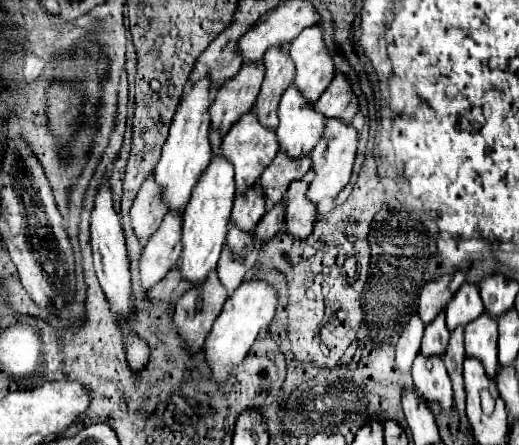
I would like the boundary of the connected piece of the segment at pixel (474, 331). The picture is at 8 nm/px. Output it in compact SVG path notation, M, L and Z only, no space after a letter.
M484 312L480 320L472 320L474 324L464 326L464 342L466 342L466 356L478 358L486 374L490 378L496 376L498 366L498 324Z

